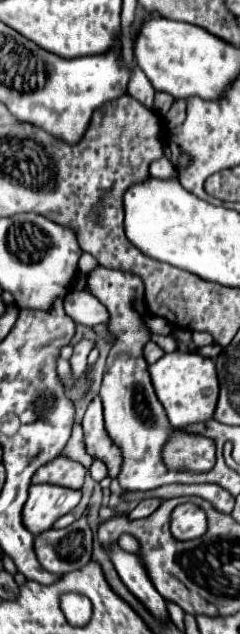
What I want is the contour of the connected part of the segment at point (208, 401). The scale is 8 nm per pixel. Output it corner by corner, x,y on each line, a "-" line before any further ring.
172,351
148,367
152,385
160,403
166,409
166,415
174,427
184,427
198,421
208,421
214,415
218,401
218,377
216,365
212,359
198,353

